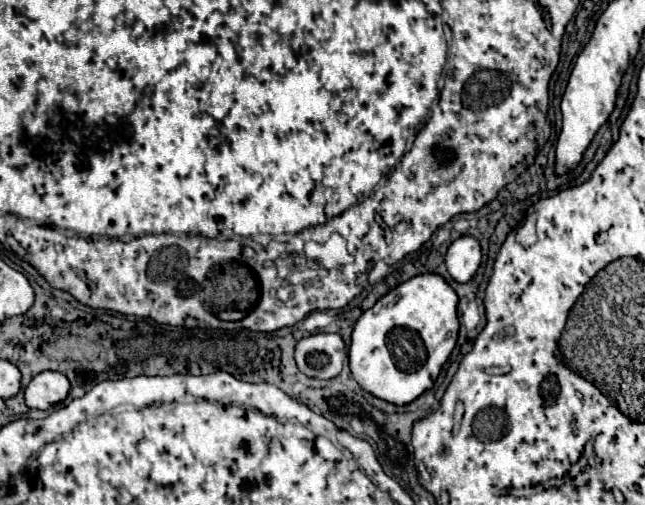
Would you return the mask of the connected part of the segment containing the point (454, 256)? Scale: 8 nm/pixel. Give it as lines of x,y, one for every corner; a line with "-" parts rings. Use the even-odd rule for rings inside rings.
473,236
457,238
445,256
447,270
455,282
469,282
481,266
481,246

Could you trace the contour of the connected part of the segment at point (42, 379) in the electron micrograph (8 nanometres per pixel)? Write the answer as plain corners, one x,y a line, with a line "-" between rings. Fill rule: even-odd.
47,370
47,372
37,374
29,382
29,386
25,388
25,402
29,408
47,410
47,408
63,402
67,398
69,390
71,390
71,384
65,374

